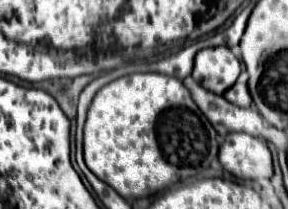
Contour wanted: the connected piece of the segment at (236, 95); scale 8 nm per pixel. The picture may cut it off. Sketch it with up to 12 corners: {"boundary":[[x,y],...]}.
{"boundary":[[247,72],[223,94],[229,102],[247,108],[251,96],[247,90]]}

